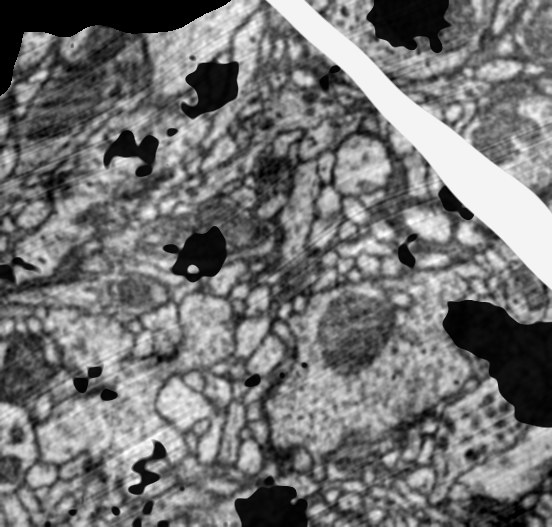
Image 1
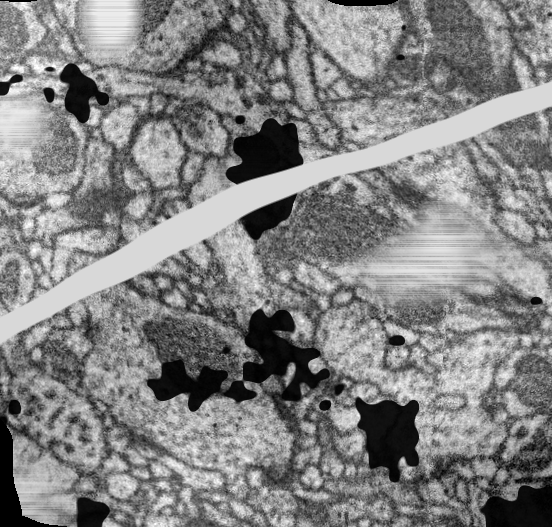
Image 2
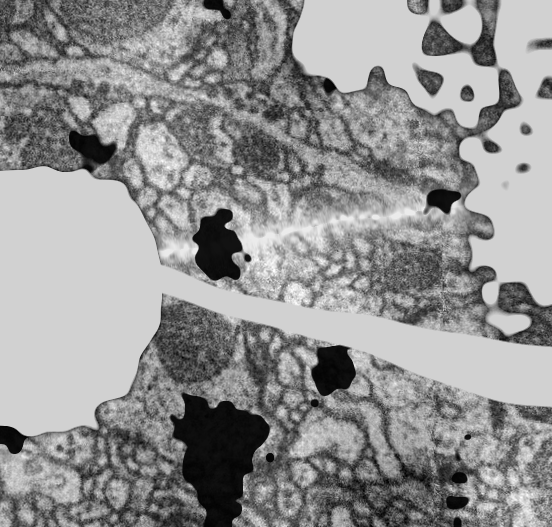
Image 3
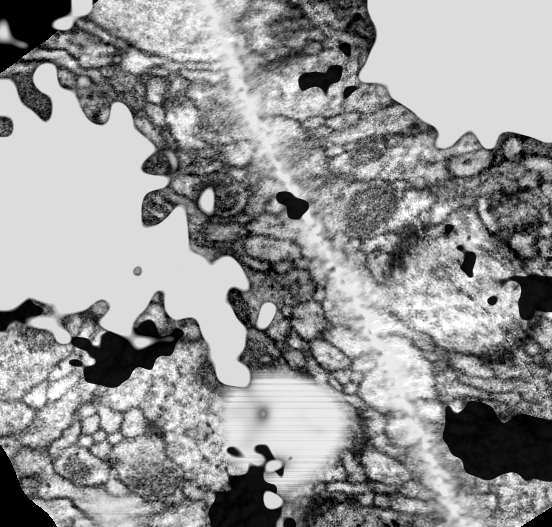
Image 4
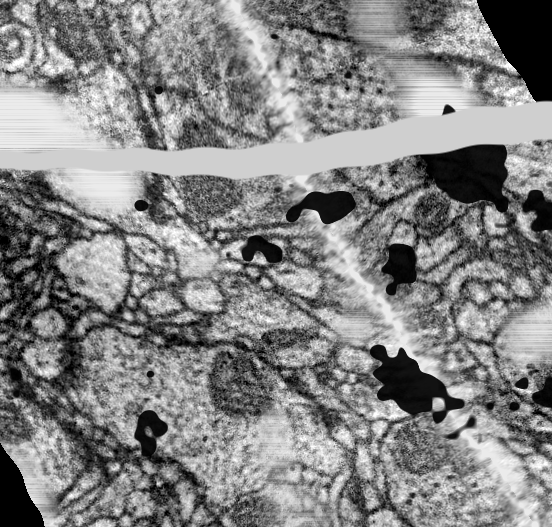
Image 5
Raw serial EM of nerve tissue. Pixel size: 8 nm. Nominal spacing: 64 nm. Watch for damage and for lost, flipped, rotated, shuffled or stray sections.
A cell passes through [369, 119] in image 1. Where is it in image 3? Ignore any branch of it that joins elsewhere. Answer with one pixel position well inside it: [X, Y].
[158, 107]

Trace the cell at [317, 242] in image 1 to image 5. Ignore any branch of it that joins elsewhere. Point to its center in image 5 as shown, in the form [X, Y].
[351, 359]

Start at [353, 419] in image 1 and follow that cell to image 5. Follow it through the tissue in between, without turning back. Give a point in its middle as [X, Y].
[232, 419]

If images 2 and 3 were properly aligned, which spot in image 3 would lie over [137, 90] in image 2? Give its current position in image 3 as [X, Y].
[134, 90]

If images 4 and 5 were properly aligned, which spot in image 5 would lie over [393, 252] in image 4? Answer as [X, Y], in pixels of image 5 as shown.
[159, 189]

